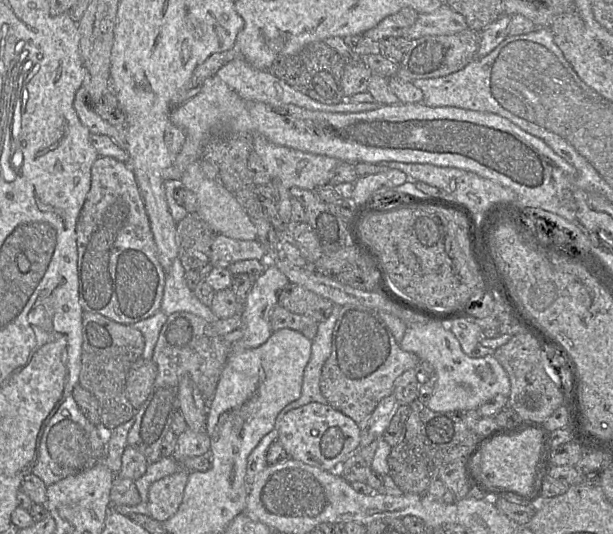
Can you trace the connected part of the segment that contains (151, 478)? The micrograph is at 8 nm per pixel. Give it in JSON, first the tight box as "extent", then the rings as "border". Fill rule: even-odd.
{"extent":[110,457,182,516],"border":[[[161,457],[158,461],[150,463],[143,476],[134,481],[134,484],[140,494],[141,501],[134,506],[119,505],[111,506],[110,510],[128,516],[132,513],[139,513],[149,516],[148,514],[148,491],[149,487],[155,481],[180,471],[182,467],[172,457]]]}

